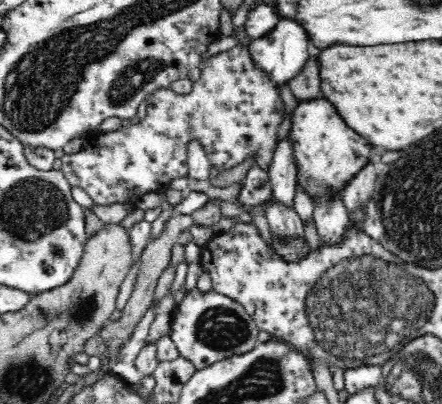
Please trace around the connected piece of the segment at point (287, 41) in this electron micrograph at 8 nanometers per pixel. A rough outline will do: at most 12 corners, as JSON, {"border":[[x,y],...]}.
{"border":[[282,18],[249,39],[251,66],[279,91],[310,60],[309,38]]}

